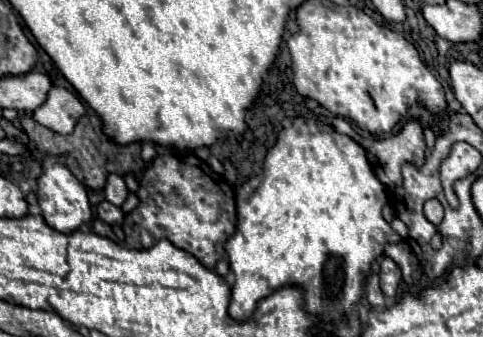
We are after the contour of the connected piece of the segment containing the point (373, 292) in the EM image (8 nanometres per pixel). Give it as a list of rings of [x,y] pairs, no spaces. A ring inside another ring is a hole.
[[[373,273],[367,281],[367,301],[373,305],[373,307],[383,307],[385,305],[385,295],[381,293],[379,289],[379,277]]]

